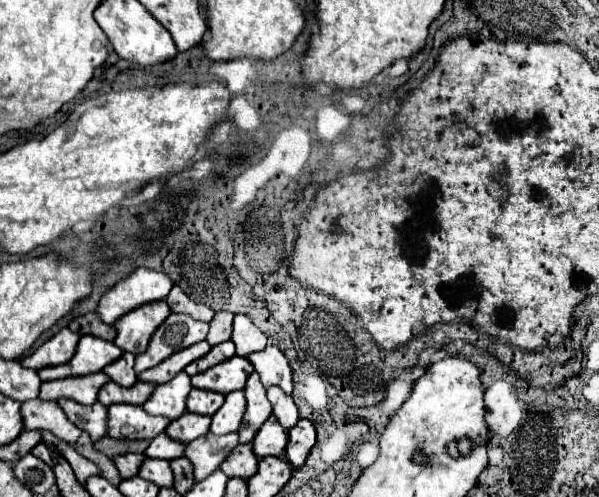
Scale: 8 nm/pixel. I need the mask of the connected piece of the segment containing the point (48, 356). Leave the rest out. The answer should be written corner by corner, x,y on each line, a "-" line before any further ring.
63,327
59,333
55,333
51,339
47,339
43,345
39,345
29,357
25,357
21,363
29,369
63,365
75,355
77,343
79,343
79,335
73,333
69,327

